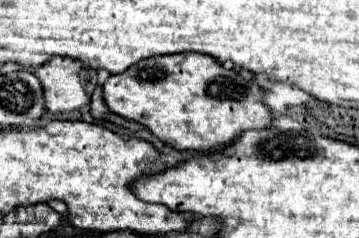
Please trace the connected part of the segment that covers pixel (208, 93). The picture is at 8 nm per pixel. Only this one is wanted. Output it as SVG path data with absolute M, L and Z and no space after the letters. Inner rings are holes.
M180 53L180 55L158 55L132 65L128 71L110 75L104 83L104 101L110 111L146 125L160 141L168 143L178 151L204 151L214 153L234 143L240 133L248 129L266 129L272 125L272 113L264 103L266 89L262 89L256 79L244 79L234 69L226 69L216 59L200 53Z

